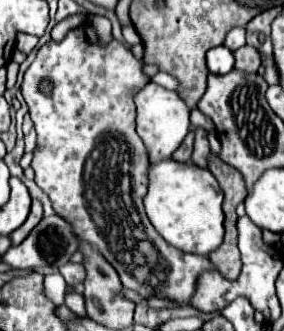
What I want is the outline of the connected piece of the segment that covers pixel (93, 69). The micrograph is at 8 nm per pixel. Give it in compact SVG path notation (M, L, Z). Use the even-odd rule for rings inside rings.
M85 23L81 27L75 27L71 29L63 41L47 41L43 47L39 47L37 51L37 57L35 61L31 63L31 67L25 71L23 77L23 83L21 83L21 95L23 99L27 101L29 105L29 115L35 123L35 131L37 131L37 147L35 147L35 153L33 153L33 161L31 161L31 167L35 171L35 183L49 195L51 203L53 203L53 209L57 215L61 215L63 219L67 219L73 227L75 227L75 233L85 239L87 243L91 243L113 267L115 271L119 273L121 277L121 283L125 289L131 289L135 293L139 293L141 297L145 299L153 299L153 297L159 297L159 299L167 299L167 301L173 301L173 303L189 303L197 291L197 279L201 273L205 271L215 271L213 263L203 257L203 255L191 255L191 253L183 253L175 247L169 247L167 241L155 231L155 227L151 225L151 221L147 219L147 213L145 213L145 207L143 207L143 197L147 193L147 169L149 169L149 153L147 153L147 147L145 143L141 141L141 137L137 135L135 131L135 95L149 83L149 75L143 71L143 61L137 59L121 41L117 39L111 39L107 45L101 45L99 41L99 35L95 33L95 29ZM41 79L49 79L53 81L53 93L51 95L41 95L41 91L37 89L39 87L39 81Z

